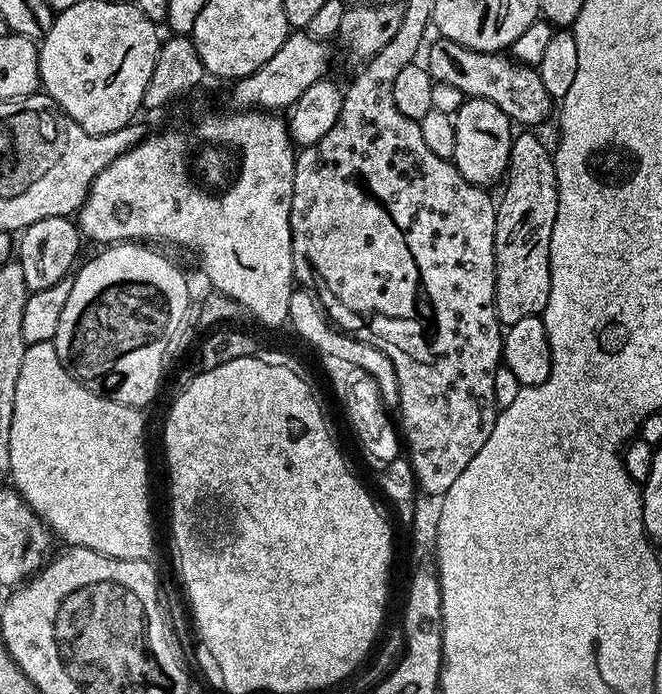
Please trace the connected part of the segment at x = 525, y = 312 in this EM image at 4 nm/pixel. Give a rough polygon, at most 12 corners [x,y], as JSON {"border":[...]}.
{"border":[[524,130],[496,206],[496,313],[540,316],[558,218],[553,153]]}

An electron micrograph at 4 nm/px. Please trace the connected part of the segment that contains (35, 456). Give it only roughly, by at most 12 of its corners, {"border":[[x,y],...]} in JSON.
{"border":[[25,347],[10,484],[65,545],[151,561],[144,414]]}

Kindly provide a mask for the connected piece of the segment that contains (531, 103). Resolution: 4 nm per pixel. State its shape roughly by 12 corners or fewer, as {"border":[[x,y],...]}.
{"border":[[436,38],[433,81],[494,102],[516,126],[544,124],[553,98],[535,67]]}

